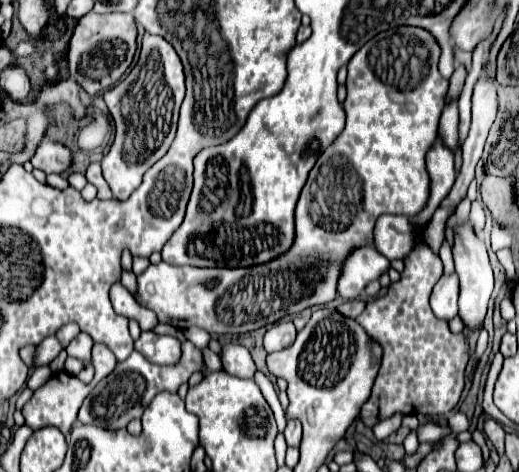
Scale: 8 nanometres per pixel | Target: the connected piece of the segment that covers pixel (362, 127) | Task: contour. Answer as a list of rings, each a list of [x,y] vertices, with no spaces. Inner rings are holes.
[[[397,27],[385,31],[385,35],[375,35],[369,43],[365,43],[353,59],[347,63],[347,97],[343,101],[343,109],[347,115],[345,129],[337,135],[337,139],[321,153],[315,167],[309,173],[309,179],[301,191],[297,211],[295,211],[295,243],[291,251],[277,261],[277,271],[263,277],[277,277],[281,271],[289,271],[299,277],[301,287],[305,289],[305,297],[297,303],[281,309],[281,315],[293,315],[303,311],[305,307],[325,305],[335,299],[335,283],[339,277],[339,269],[343,259],[349,255],[353,247],[373,245],[373,225],[375,219],[383,213],[407,215],[413,217],[421,211],[429,199],[429,175],[425,169],[425,155],[437,139],[437,125],[445,105],[445,93],[449,81],[443,79],[437,71],[441,49],[437,41],[419,27]],[[395,47],[413,47],[415,59],[421,61],[421,67],[409,67],[399,63],[399,55]]]

